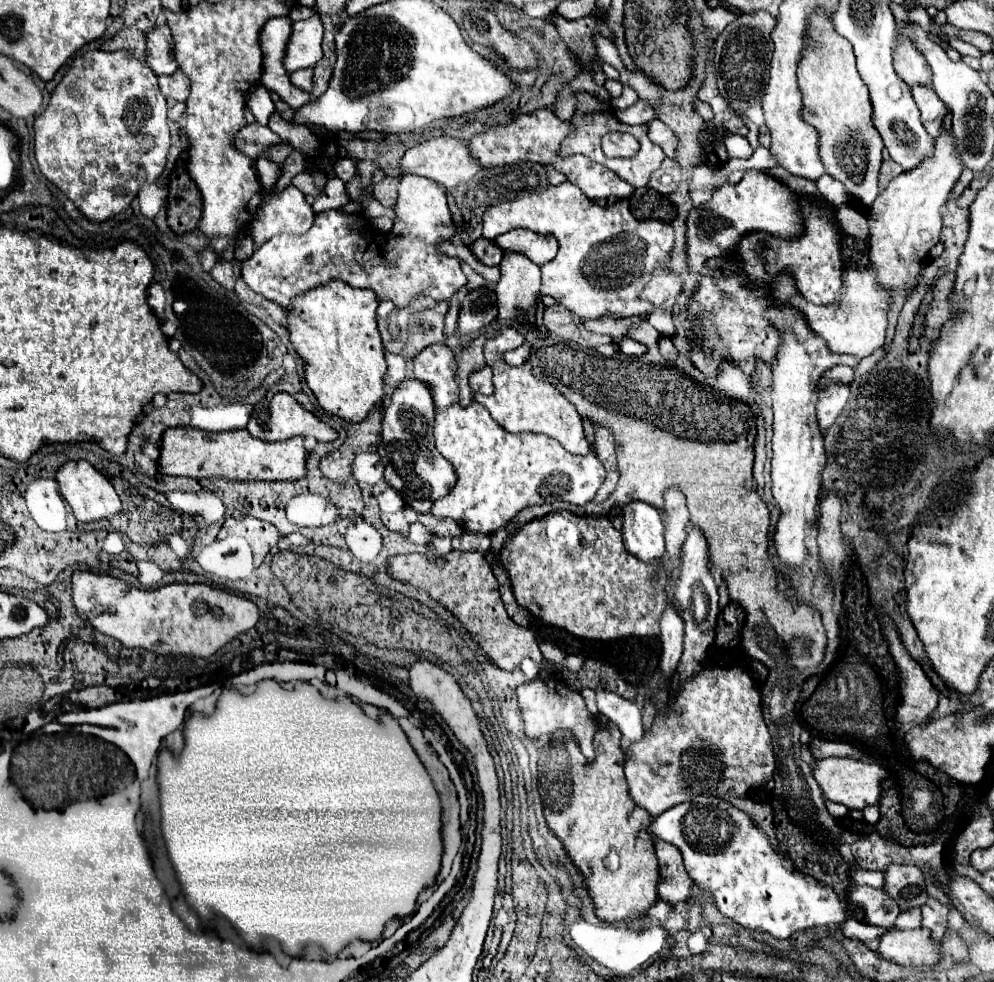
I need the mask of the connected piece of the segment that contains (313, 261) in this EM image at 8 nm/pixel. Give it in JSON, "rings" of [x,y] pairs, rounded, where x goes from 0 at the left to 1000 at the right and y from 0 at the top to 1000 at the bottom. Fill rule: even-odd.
{"rings":[[[404,179],[396,218],[396,230],[386,238],[370,230],[368,222],[360,216],[326,214],[318,218],[310,236],[302,240],[276,240],[256,255],[256,259],[243,267],[243,285],[258,299],[278,308],[288,318],[294,316],[298,301],[332,285],[344,285],[354,293],[374,295],[380,308],[392,305],[398,314],[410,312],[421,301],[453,305],[455,299],[469,291],[469,281],[459,263],[451,263],[441,255],[441,248],[453,244],[459,236],[447,191],[431,181]]]}

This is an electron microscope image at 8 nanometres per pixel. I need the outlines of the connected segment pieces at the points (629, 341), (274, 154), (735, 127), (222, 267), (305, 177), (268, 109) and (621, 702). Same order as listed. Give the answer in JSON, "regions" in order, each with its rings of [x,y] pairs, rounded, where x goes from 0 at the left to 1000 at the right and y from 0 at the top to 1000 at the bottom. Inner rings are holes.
{"regions":[[[[628,344],[626,348],[624,348],[624,358],[626,360],[634,360],[634,363],[644,363],[644,360],[648,360],[650,358],[650,354],[646,352],[646,350],[642,350],[638,344]]],[[[286,145],[286,147],[274,147],[268,151],[266,155],[266,161],[270,161],[272,165],[276,165],[280,171],[286,169],[288,161],[296,155],[296,149],[292,145]]],[[[736,118],[734,122],[728,124],[728,130],[732,134],[736,134],[736,136],[744,136],[744,138],[751,138],[753,136],[753,128],[751,128],[751,124],[748,124],[746,118]]],[[[221,265],[215,273],[213,273],[213,283],[229,297],[235,297],[235,289],[241,281],[241,267],[233,265],[233,267],[227,267],[227,265]]],[[[300,177],[300,179],[294,183],[294,187],[296,187],[302,196],[306,196],[306,198],[322,200],[322,193],[318,191],[318,187],[316,187],[316,183],[314,183],[312,177]]],[[[262,86],[252,92],[252,112],[254,112],[258,124],[262,124],[262,126],[268,126],[272,116],[276,114],[276,106],[272,102],[272,96]]],[[[602,703],[600,715],[602,715],[604,727],[608,727],[614,735],[618,735],[624,741],[626,754],[630,758],[638,758],[648,749],[646,729],[644,729],[642,719],[636,713],[630,713],[610,703]]]]}

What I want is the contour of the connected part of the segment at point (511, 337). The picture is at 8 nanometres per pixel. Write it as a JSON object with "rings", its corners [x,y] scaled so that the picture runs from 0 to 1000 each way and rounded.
{"rings":[[[507,336],[501,344],[491,346],[487,350],[489,369],[497,377],[497,401],[495,403],[477,401],[477,407],[481,411],[485,411],[493,420],[493,424],[509,440],[515,440],[515,442],[525,442],[525,440],[549,442],[549,444],[561,448],[573,462],[590,464],[594,460],[594,454],[592,454],[592,450],[588,446],[586,428],[584,428],[581,420],[577,420],[579,415],[575,415],[575,411],[567,403],[563,403],[563,399],[559,399],[559,395],[555,395],[551,389],[539,387],[535,383],[535,379],[531,379],[531,373],[515,375],[515,373],[511,373],[511,371],[507,371],[503,367],[503,360],[507,356],[525,352],[525,346],[527,344],[523,342],[523,338],[519,338],[519,336]]]}

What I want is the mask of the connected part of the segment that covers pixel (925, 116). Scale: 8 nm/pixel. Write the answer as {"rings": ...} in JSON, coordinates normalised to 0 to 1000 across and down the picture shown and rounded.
{"rings":[[[918,90],[918,98],[920,98],[920,104],[926,112],[926,122],[928,122],[928,128],[932,130],[932,134],[942,141],[944,134],[946,134],[946,128],[948,128],[948,122],[952,118],[952,106],[942,98],[942,94],[938,90]]]}

